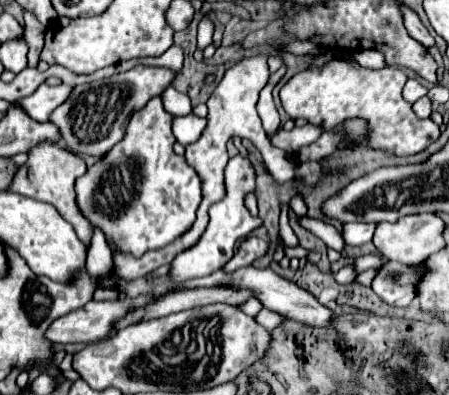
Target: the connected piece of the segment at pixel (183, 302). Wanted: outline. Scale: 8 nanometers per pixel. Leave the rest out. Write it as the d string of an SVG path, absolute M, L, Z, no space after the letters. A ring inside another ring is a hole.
M182 290L182 292L166 294L142 308L130 310L126 316L114 322L114 330L120 330L150 318L162 318L168 314L176 314L176 312L184 312L184 310L192 310L192 308L200 308L200 306L208 306L216 302L238 306L246 302L248 298L250 298L250 292L238 294L238 290Z

